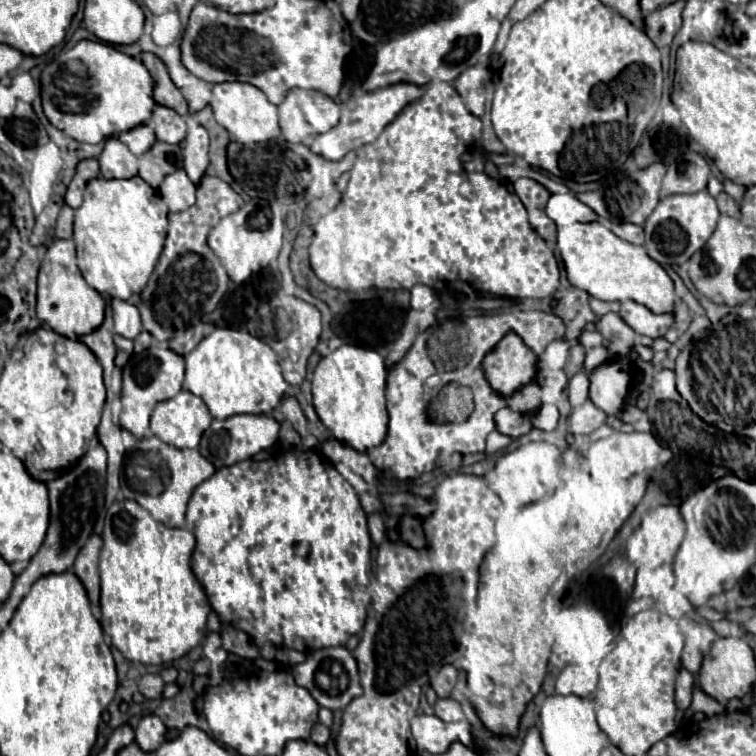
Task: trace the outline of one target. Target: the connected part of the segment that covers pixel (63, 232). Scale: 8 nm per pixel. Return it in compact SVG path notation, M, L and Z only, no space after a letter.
M65 208L63 210L63 214L61 214L61 218L59 218L59 222L57 222L57 238L71 238L71 226L73 226L73 214L71 214L71 210L69 208Z

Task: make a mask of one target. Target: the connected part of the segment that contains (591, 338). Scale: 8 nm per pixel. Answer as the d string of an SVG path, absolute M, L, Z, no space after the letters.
M584 330L581 333L581 344L587 348L596 347L600 344L608 347L609 342L602 335L600 335L600 332L598 331L592 332Z

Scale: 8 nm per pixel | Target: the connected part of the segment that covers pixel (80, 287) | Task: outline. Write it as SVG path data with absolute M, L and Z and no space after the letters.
M57 240L47 248L37 280L37 318L65 338L91 334L103 324L105 300L83 280L77 268L75 244L71 240Z

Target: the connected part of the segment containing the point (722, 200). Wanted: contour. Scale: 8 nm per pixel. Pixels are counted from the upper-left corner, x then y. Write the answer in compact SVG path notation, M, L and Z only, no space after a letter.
M721 192L717 196L717 204L719 204L719 210L723 214L729 214L729 216L739 216L739 206L735 204L735 200L731 196L727 196L725 192Z

